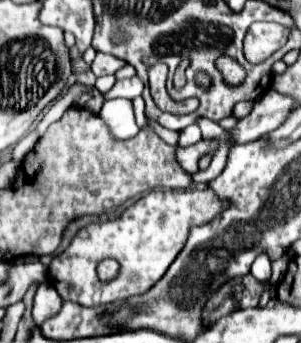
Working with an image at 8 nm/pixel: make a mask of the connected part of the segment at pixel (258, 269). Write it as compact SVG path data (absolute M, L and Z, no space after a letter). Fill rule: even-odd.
M261 252L261 254L255 258L255 262L253 262L253 266L251 266L251 274L253 274L257 280L261 280L261 282L269 280L269 276L271 276L271 260L269 260L269 256L267 256L265 252Z

